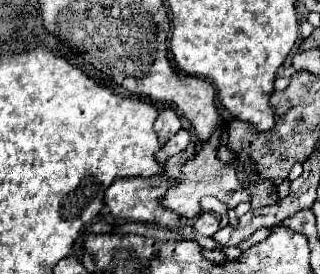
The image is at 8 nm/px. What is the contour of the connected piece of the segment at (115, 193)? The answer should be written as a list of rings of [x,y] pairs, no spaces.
[[[151,177],[151,179],[115,179],[107,191],[105,191],[105,205],[109,207],[109,213],[113,217],[119,217],[125,221],[149,223],[159,225],[159,227],[167,227],[167,229],[175,229],[179,225],[179,215],[175,215],[173,211],[165,209],[159,205],[159,199],[165,195],[165,191],[175,185],[175,179],[169,181],[159,181],[159,177]]]

